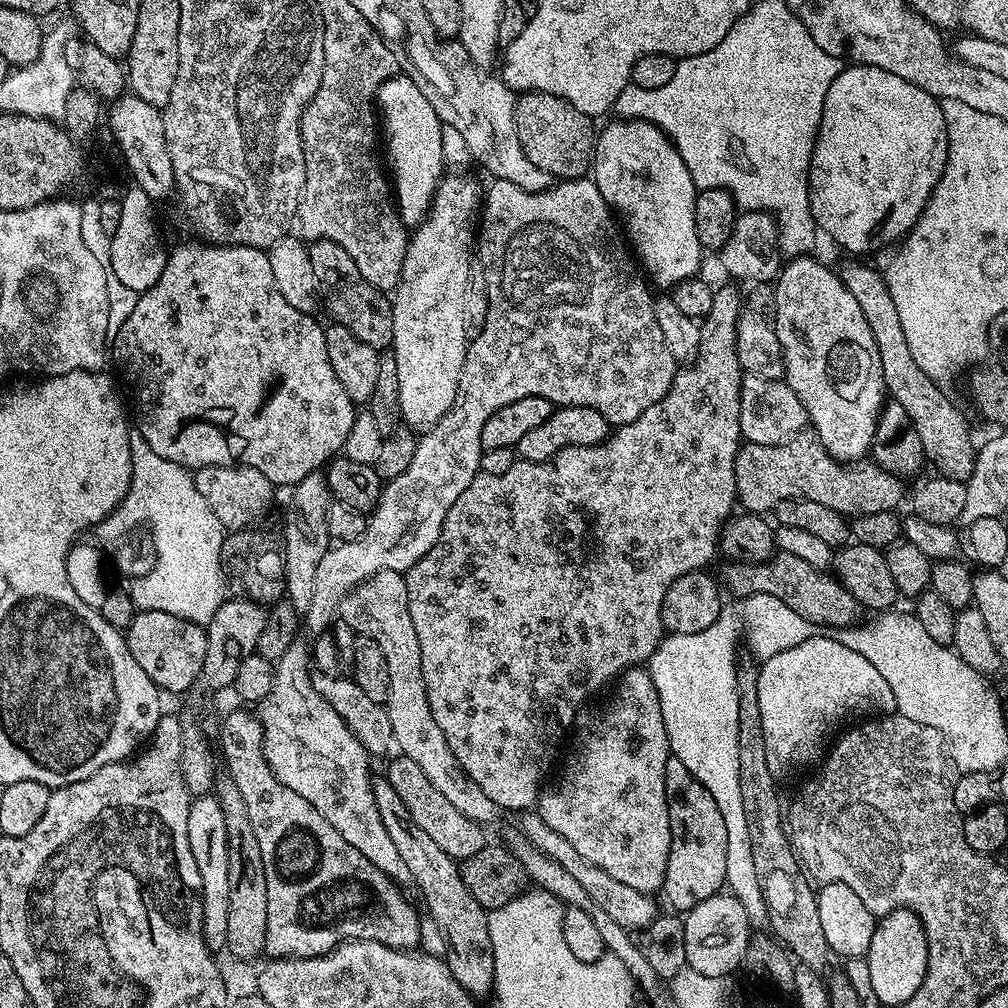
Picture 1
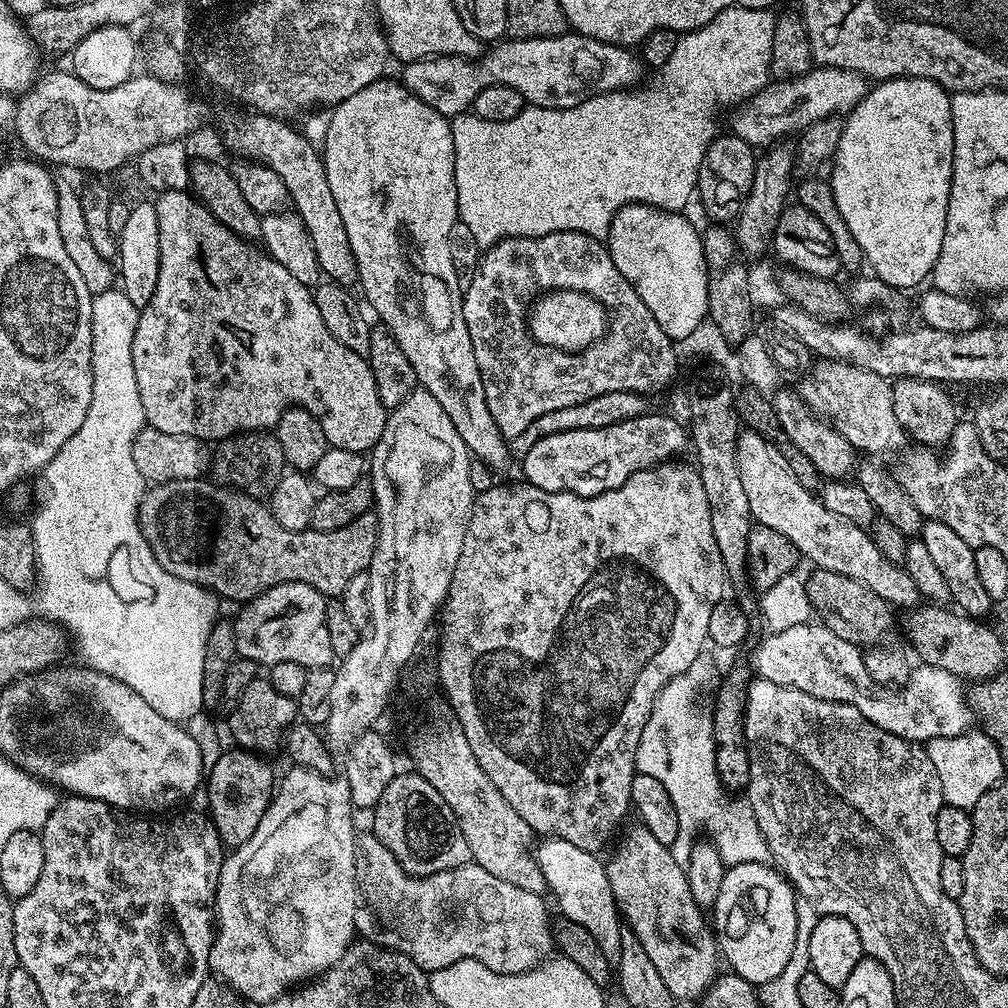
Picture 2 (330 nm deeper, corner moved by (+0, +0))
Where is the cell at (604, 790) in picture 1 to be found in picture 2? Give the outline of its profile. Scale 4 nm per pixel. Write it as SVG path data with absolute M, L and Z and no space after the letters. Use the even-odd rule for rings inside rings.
M635 826L624 836L620 845L615 845L616 853L606 860L610 890L616 899L616 907L626 917L627 927L642 942L646 954L650 954L650 962L658 970L662 982L666 982L666 990L678 1002L684 1000L697 1001L709 985L716 979L716 967L721 967L722 957L718 951L715 931L710 927L705 913L694 902L694 894L690 894L690 882L683 863L672 857L673 849L669 845L658 842L654 834L643 826Z

